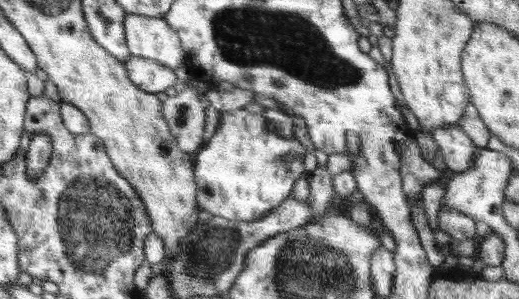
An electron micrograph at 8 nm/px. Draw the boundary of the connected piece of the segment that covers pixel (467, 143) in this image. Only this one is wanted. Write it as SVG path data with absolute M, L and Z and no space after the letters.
M453 124L427 130L427 134L439 145L443 163L452 174L471 168L473 154L477 148L472 139L463 133L463 129Z

